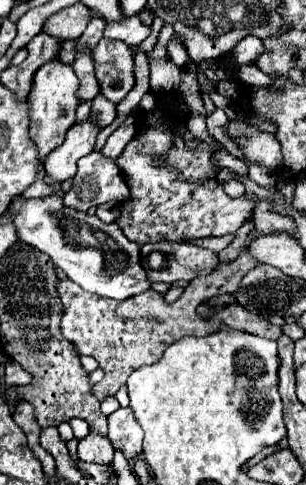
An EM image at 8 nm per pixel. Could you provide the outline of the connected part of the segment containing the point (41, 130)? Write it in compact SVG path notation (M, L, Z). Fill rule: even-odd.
M54 58L46 62L34 76L30 98L30 138L38 144L40 156L46 158L58 144L64 142L66 130L76 122L76 108L80 106L78 98L80 80L76 78L70 64Z

